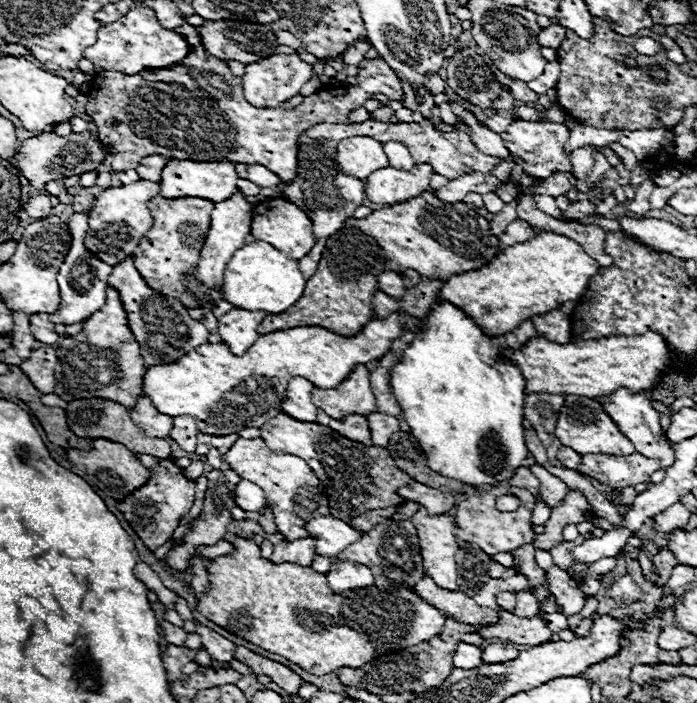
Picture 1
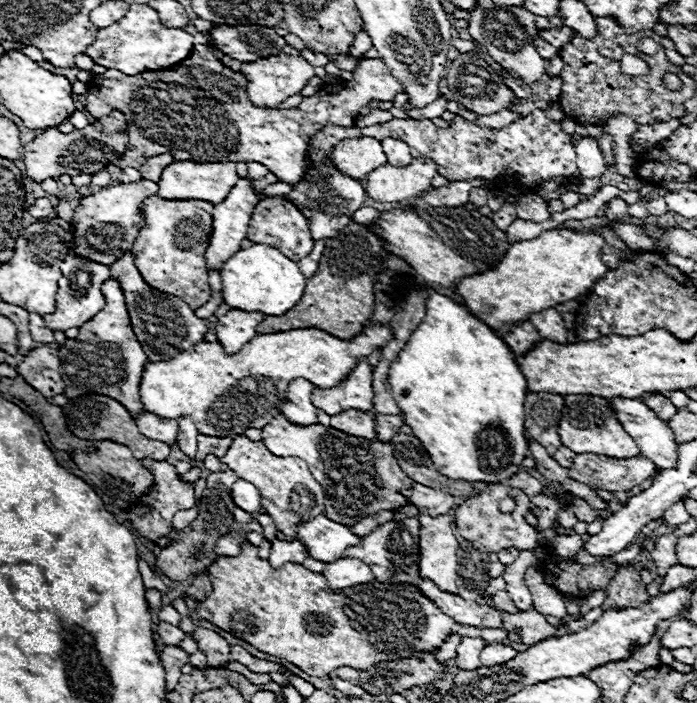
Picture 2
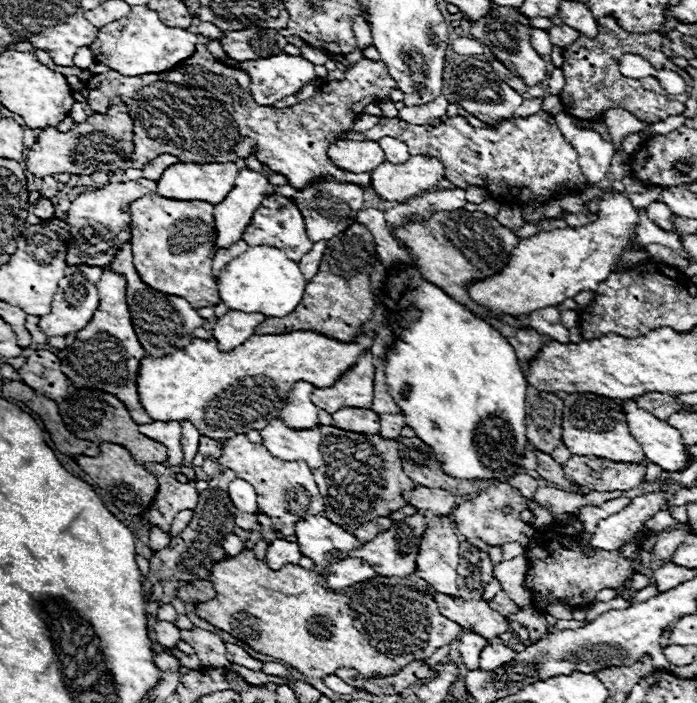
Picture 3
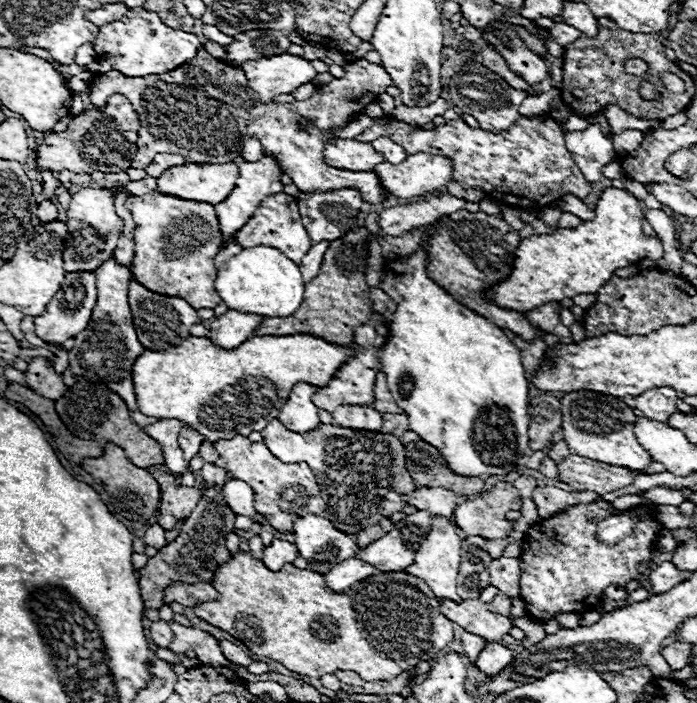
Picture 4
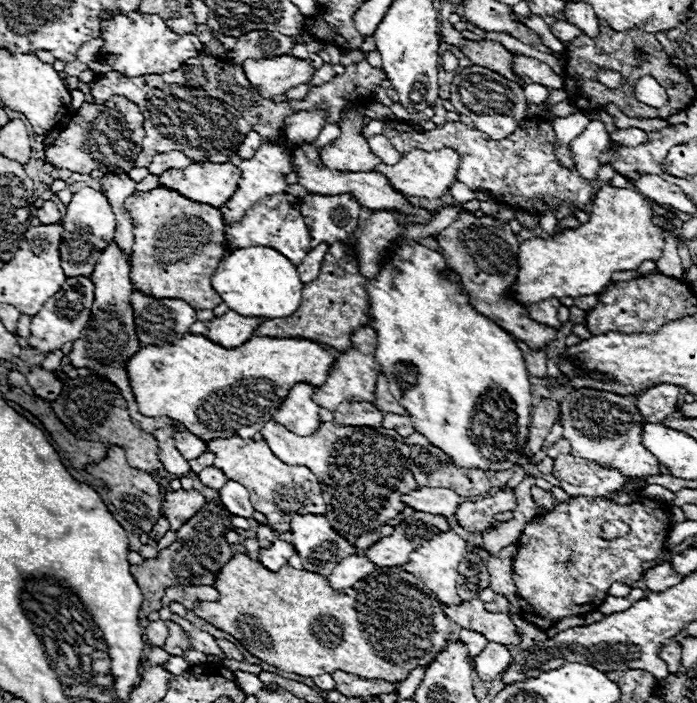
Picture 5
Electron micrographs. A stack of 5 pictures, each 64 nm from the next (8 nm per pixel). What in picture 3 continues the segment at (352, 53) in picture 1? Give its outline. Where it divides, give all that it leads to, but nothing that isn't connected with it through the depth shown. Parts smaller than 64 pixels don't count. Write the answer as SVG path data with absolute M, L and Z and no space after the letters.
M362 10L358 18L354 20L354 34L358 40L358 46L372 46L372 36L370 36L370 22L366 18L368 14Z

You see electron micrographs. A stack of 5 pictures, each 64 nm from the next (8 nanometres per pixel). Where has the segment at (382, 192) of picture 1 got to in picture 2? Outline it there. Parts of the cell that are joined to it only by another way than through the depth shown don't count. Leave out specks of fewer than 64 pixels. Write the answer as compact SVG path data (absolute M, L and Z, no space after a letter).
M414 158L408 166L380 166L366 176L366 192L376 202L404 202L430 192L438 164L430 158Z

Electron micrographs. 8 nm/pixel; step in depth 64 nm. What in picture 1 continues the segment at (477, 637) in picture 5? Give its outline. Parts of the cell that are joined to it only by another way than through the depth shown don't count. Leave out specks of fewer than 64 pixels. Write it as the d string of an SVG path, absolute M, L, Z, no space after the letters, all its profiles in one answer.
M460 642L456 646L452 664L454 668L462 668L462 670L472 670L474 666L482 666L482 646Z

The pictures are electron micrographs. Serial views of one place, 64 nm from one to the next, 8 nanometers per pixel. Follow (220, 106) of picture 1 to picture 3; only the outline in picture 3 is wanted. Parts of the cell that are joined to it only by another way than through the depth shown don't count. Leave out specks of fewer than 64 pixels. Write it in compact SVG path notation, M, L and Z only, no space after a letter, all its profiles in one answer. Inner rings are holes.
M198 50L196 56L208 56L208 66L204 64L204 88L200 84L186 88L184 84L164 80L148 82L148 76L124 78L116 70L96 74L88 80L88 104L94 112L104 114L110 98L120 96L136 122L134 154L126 166L142 168L154 154L176 154L182 162L236 162L238 158L246 158L252 146L256 146L260 162L270 166L272 172L286 176L298 190L320 178L350 182L362 188L372 186L370 174L350 174L330 164L326 148L334 142L336 134L350 130L354 116L358 116L364 106L388 98L390 90L398 88L384 62L362 58L346 68L344 80L328 82L326 88L318 88L310 100L302 100L290 108L274 108L254 102L246 72L222 64L206 50ZM214 70L220 70L220 76L214 74ZM150 86L154 100L150 100L148 94Z

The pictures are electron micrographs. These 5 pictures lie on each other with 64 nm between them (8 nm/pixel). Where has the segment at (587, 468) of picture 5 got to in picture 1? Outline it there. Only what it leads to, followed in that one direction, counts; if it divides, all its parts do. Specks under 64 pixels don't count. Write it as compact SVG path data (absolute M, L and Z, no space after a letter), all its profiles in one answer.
M638 452L630 456L586 454L580 458L578 472L586 478L598 480L612 490L624 490L650 480L650 474L660 470L660 464Z

